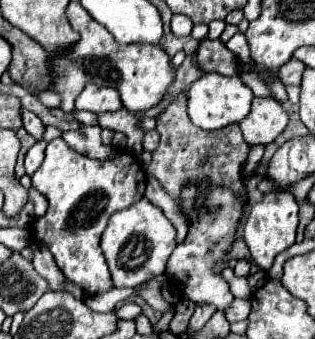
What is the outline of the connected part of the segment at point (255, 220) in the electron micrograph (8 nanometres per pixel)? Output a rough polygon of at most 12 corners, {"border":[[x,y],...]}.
{"border":[[289,192],[251,204],[243,240],[267,272],[295,244],[299,204]]}

